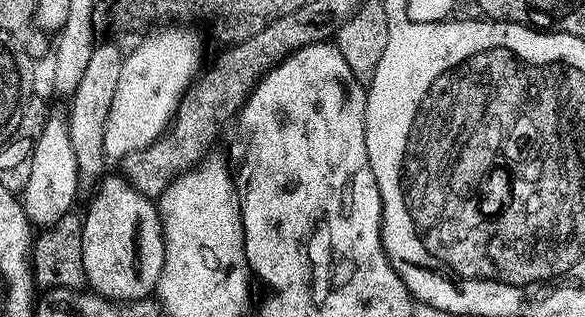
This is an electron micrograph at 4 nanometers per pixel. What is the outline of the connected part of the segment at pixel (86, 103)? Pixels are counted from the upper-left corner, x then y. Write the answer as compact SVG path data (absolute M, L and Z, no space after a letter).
M97 45L92 54L92 60L88 62L88 68L84 70L84 76L81 77L80 84L72 95L74 103L70 106L68 125L72 152L76 152L78 176L83 183L97 183L107 173L108 151L104 132L108 124L108 112L112 108L112 96L116 96L116 84L120 84L123 57L123 51L118 51L114 46Z

